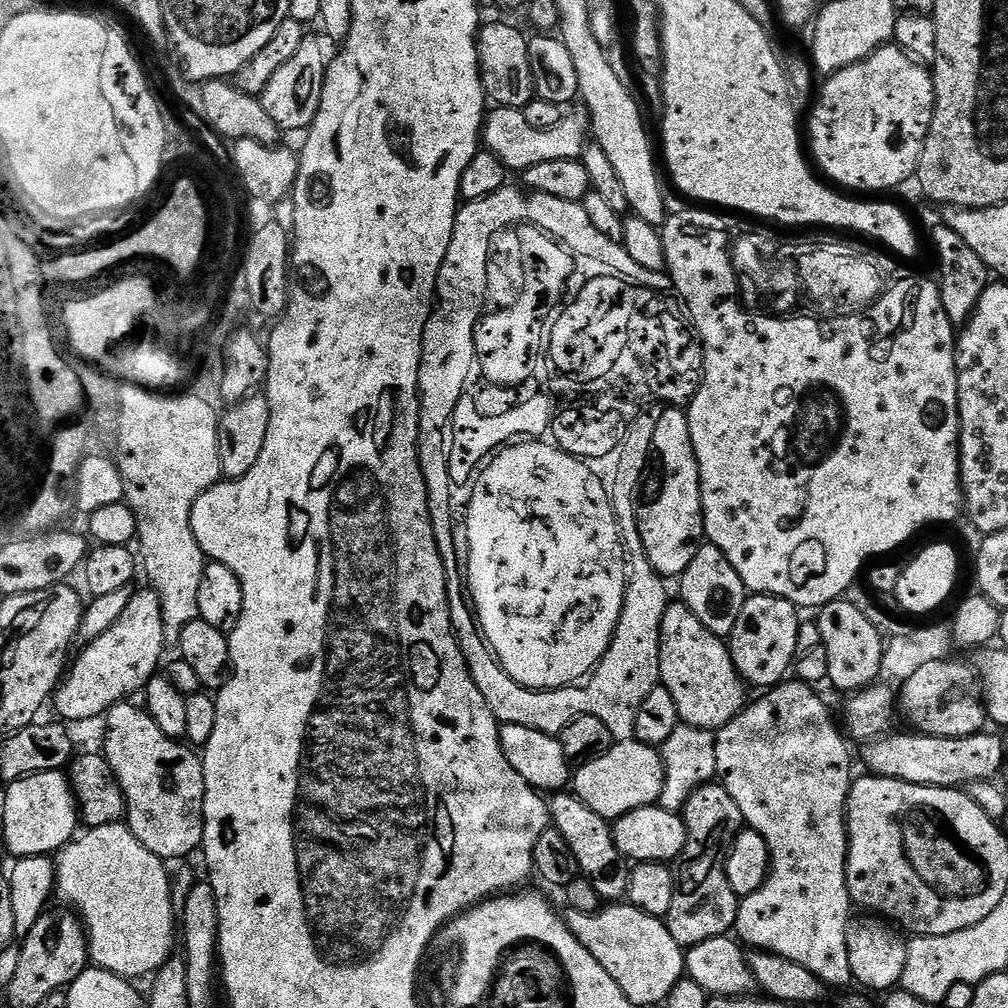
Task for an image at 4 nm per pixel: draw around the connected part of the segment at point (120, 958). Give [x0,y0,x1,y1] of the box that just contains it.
[55,823,178,978]

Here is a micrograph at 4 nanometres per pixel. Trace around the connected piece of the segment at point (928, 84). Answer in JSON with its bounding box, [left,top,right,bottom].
[806,46,936,192]

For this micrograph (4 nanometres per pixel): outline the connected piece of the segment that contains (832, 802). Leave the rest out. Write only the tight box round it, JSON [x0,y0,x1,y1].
[715,682,854,988]

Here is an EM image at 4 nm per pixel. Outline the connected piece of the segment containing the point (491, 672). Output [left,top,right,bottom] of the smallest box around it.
[449,568,670,743]

